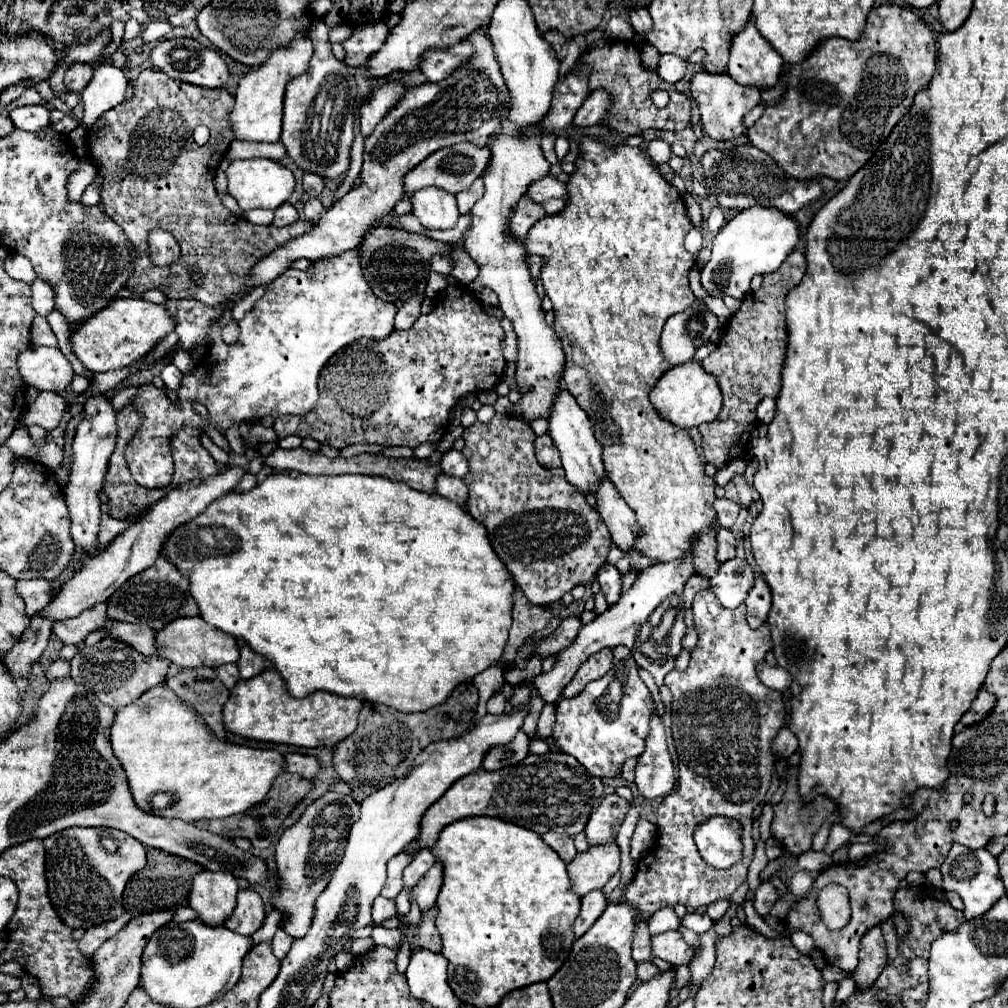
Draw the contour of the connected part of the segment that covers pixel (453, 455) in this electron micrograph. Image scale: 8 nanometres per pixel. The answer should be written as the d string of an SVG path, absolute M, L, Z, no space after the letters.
M448 450L444 452L444 456L440 458L440 468L444 474L448 476L456 476L456 478L464 478L468 472L468 460L464 458L462 452L458 450Z

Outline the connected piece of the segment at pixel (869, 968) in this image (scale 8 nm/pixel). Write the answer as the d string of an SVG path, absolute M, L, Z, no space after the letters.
M876 926L876 928L868 930L862 938L860 964L852 972L852 978L856 982L856 990L858 988L870 988L870 984L874 984L876 976L882 972L886 962L888 962L886 960L886 944L884 944L880 926Z

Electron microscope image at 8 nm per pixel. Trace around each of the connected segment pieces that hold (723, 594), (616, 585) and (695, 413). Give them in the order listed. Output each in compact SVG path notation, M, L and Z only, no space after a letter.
M732 558L720 564L714 578L710 578L710 588L726 608L738 608L750 588L754 586L756 574L752 572L750 564L742 558Z
M604 564L598 574L596 574L596 580L600 582L600 588L606 596L606 602L608 606L616 604L620 600L620 594L622 594L622 584L620 584L620 572L616 570L616 566L612 564Z
M690 360L686 364L678 364L678 368L670 368L654 386L650 400L666 420L686 430L714 420L722 410L722 392L718 388L718 382L714 376L710 376L710 372L702 368L702 362L698 360Z

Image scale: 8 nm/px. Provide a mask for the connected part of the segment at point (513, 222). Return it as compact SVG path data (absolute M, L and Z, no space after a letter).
M522 198L518 208L514 210L514 214L510 216L510 234L514 234L516 238L526 238L528 230L542 218L546 216L544 208L540 204L534 204L534 200L530 198Z

